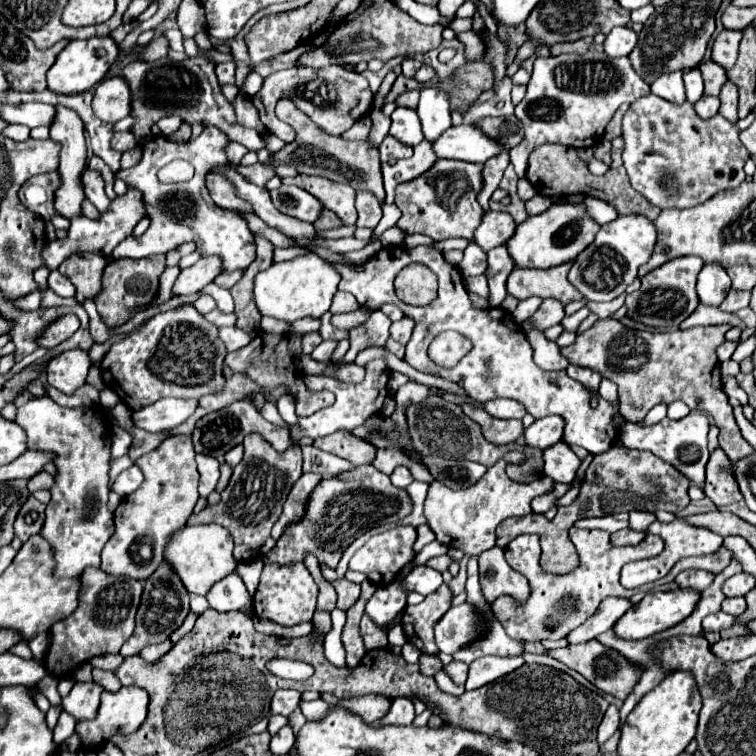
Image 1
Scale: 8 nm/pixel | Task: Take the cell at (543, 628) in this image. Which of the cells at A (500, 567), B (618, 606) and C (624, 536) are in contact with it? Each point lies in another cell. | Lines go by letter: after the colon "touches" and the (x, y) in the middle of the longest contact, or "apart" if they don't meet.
A: touches (518, 572)
B: touches (596, 611)
C: touches (624, 545)

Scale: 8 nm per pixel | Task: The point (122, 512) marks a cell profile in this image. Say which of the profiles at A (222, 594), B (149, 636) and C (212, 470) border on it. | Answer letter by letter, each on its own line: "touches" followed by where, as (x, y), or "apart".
A: apart
B: touches (154, 572)
C: touches (198, 474)

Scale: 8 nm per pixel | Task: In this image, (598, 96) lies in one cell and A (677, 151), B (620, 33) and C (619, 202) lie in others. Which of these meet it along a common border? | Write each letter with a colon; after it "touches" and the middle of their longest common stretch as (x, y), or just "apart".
A: touches (640, 98)
B: touches (612, 57)
C: touches (545, 144)

